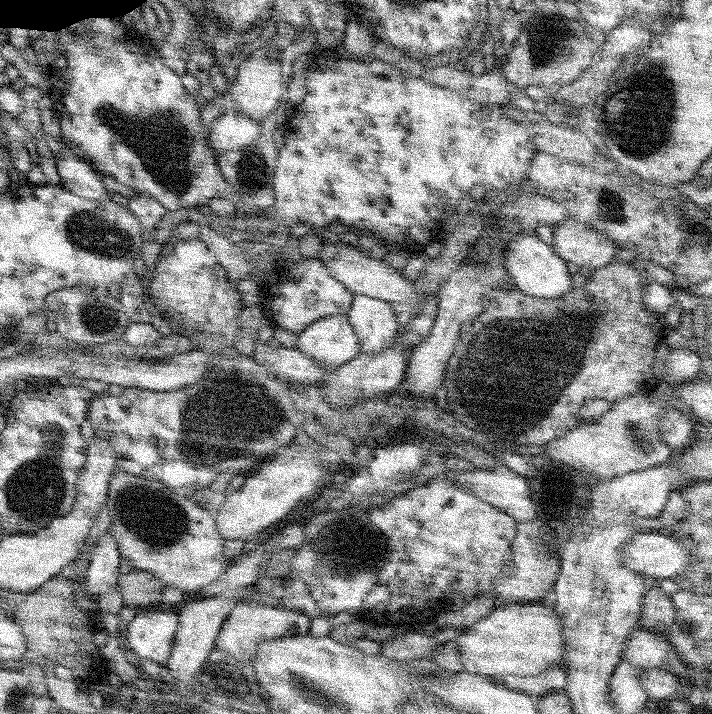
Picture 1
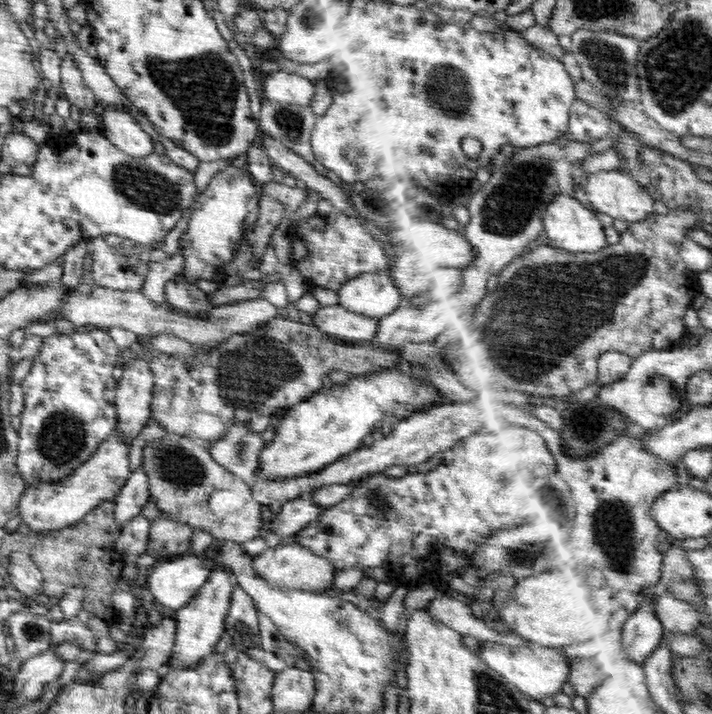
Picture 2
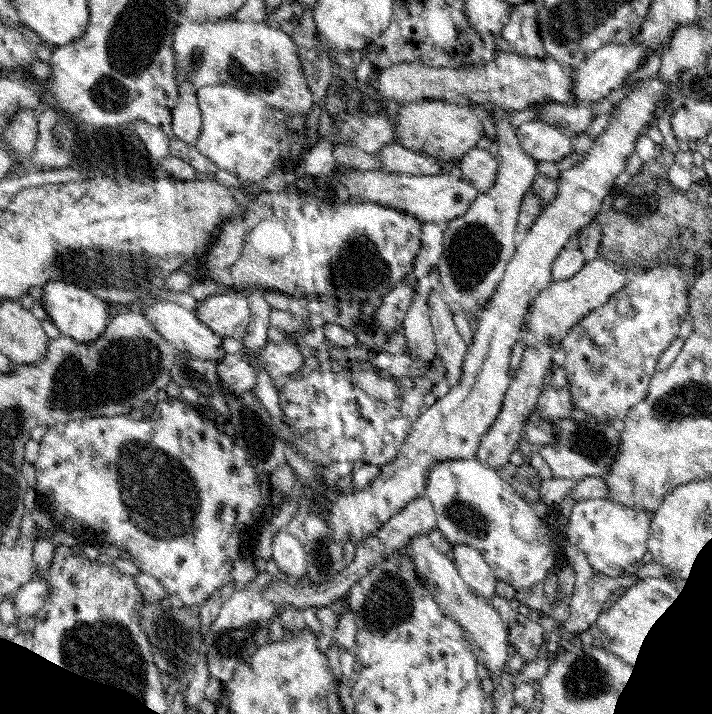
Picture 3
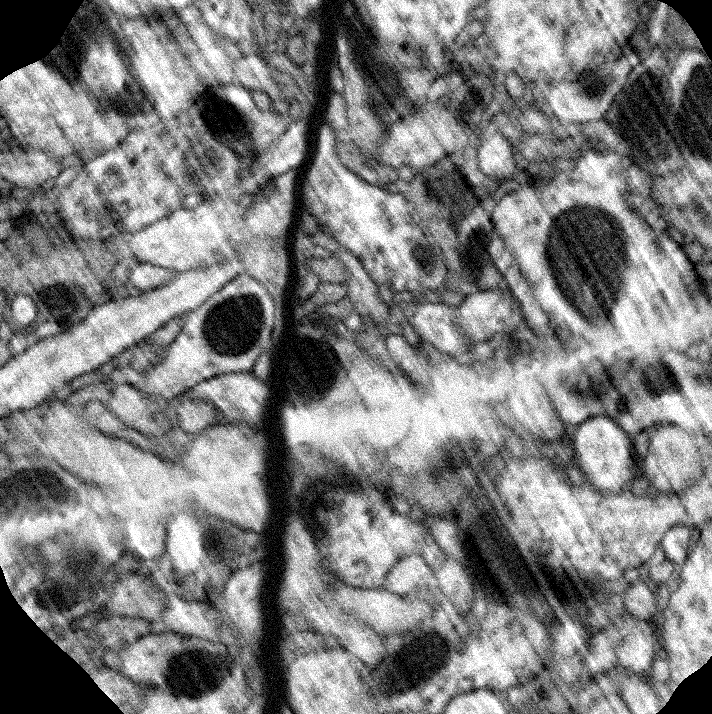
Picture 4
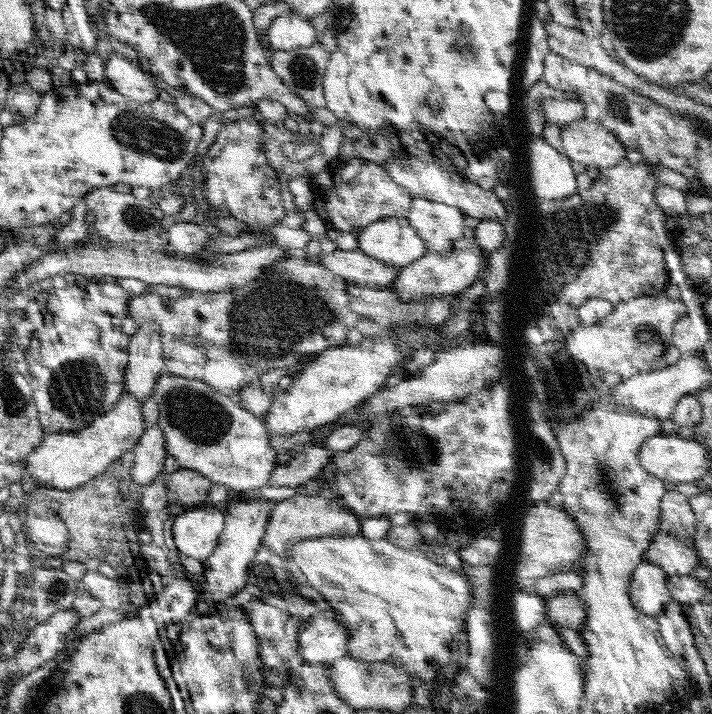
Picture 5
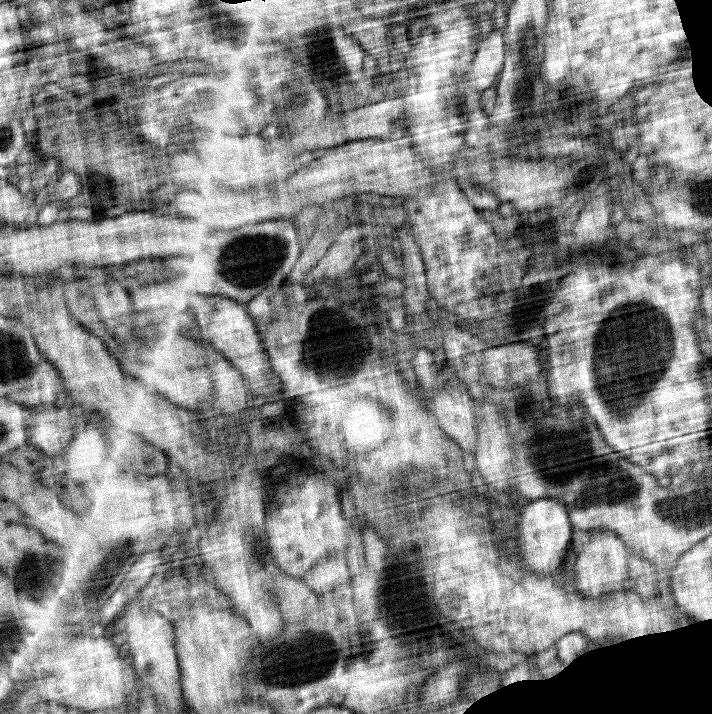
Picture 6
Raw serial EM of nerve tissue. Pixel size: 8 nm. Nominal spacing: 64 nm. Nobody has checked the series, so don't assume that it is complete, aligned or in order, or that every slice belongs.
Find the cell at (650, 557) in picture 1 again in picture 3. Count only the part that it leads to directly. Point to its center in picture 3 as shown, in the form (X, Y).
(56, 9)

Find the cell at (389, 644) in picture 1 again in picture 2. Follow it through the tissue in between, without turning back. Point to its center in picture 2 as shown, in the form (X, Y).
(459, 617)

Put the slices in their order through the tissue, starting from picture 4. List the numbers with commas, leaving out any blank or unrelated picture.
4, 6, 3, 2, 5, 1

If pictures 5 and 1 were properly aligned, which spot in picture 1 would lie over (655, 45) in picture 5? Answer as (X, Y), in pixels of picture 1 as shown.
(646, 143)

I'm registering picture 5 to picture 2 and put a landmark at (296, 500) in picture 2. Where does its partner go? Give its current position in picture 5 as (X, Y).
(317, 445)

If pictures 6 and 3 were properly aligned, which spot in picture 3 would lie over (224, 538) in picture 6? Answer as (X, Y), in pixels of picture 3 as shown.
(274, 58)

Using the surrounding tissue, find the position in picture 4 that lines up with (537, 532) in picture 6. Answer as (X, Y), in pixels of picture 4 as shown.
(596, 451)

